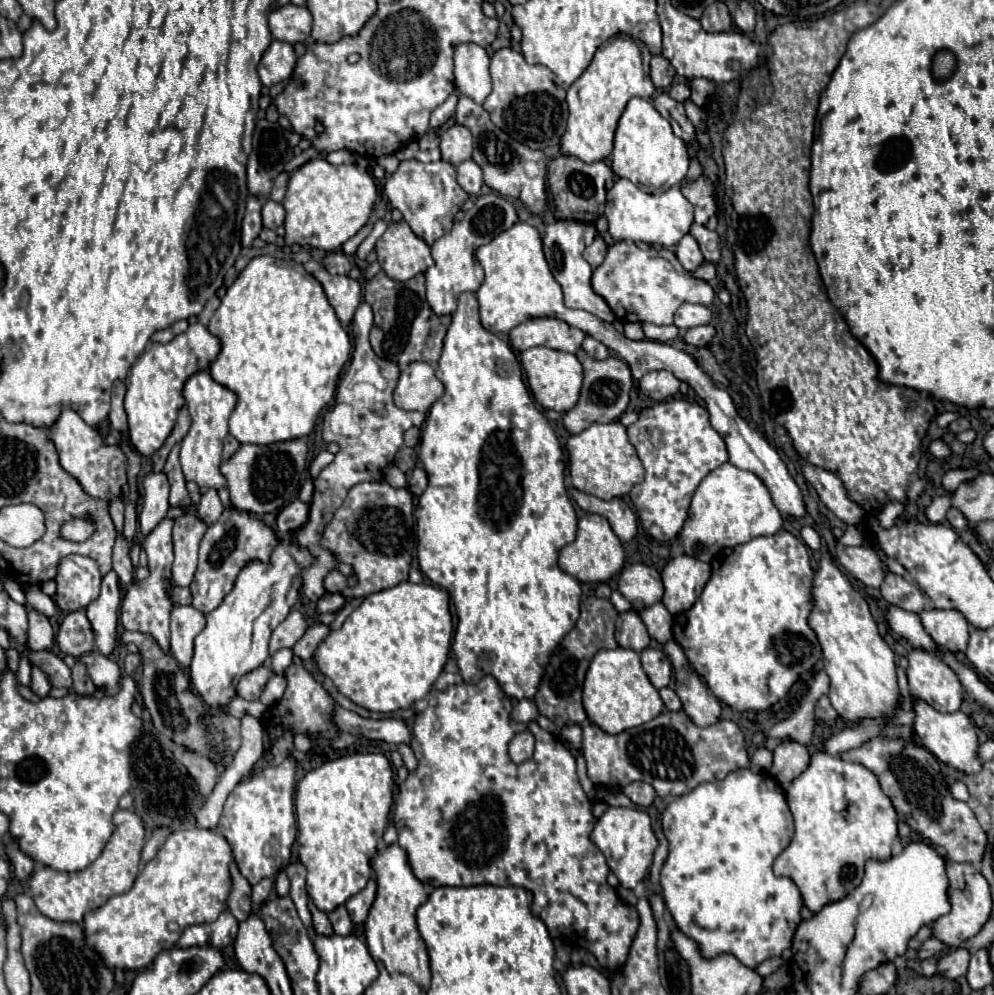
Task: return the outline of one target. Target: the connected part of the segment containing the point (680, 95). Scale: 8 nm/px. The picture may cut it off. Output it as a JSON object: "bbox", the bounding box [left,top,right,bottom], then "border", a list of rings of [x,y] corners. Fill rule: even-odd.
{"bbox":[669,82,691,102],"border":[[[677,82],[677,84],[673,84],[673,86],[671,86],[671,92],[669,92],[669,96],[671,96],[671,98],[675,98],[677,102],[687,100],[687,98],[689,98],[689,94],[691,94],[689,82]]]}

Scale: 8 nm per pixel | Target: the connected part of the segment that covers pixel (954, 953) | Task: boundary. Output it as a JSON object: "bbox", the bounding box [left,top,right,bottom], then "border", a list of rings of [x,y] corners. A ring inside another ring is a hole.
{"bbox":[937,948,969,978],"border":[[[957,948],[957,950],[949,950],[945,956],[939,958],[937,962],[937,972],[945,978],[959,978],[965,976],[967,972],[967,964],[969,964],[969,952],[965,948]]]}

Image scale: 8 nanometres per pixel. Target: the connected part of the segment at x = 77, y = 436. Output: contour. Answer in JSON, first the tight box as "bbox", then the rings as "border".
{"bbox":[49,410,127,502],"border":[[[63,410],[59,420],[49,428],[53,444],[59,452],[61,466],[81,484],[81,488],[103,502],[111,502],[123,496],[123,486],[127,484],[127,454],[119,444],[105,444],[99,432],[87,426],[81,416],[73,410]]]}

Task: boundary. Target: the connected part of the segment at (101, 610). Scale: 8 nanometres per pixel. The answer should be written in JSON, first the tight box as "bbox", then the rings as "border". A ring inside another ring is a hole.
{"bbox":[85,570,121,656],"border":[[[111,570],[103,576],[101,594],[93,600],[85,614],[91,622],[91,630],[95,634],[95,650],[109,656],[117,644],[117,618],[121,608],[121,588],[117,574]]]}

